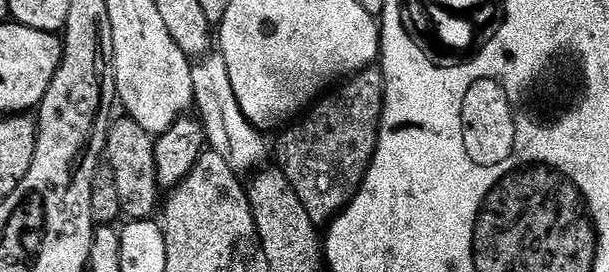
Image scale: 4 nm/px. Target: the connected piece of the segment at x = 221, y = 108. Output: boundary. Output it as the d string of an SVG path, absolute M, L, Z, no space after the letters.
M222 54L204 55L192 66L191 76L195 94L193 105L204 127L206 146L225 157L225 161L229 161L236 173L251 173L262 168L268 162L267 143L263 140L264 132L252 125L245 113L241 113L241 105L237 105L237 93L233 93L233 84L229 82L229 69Z

